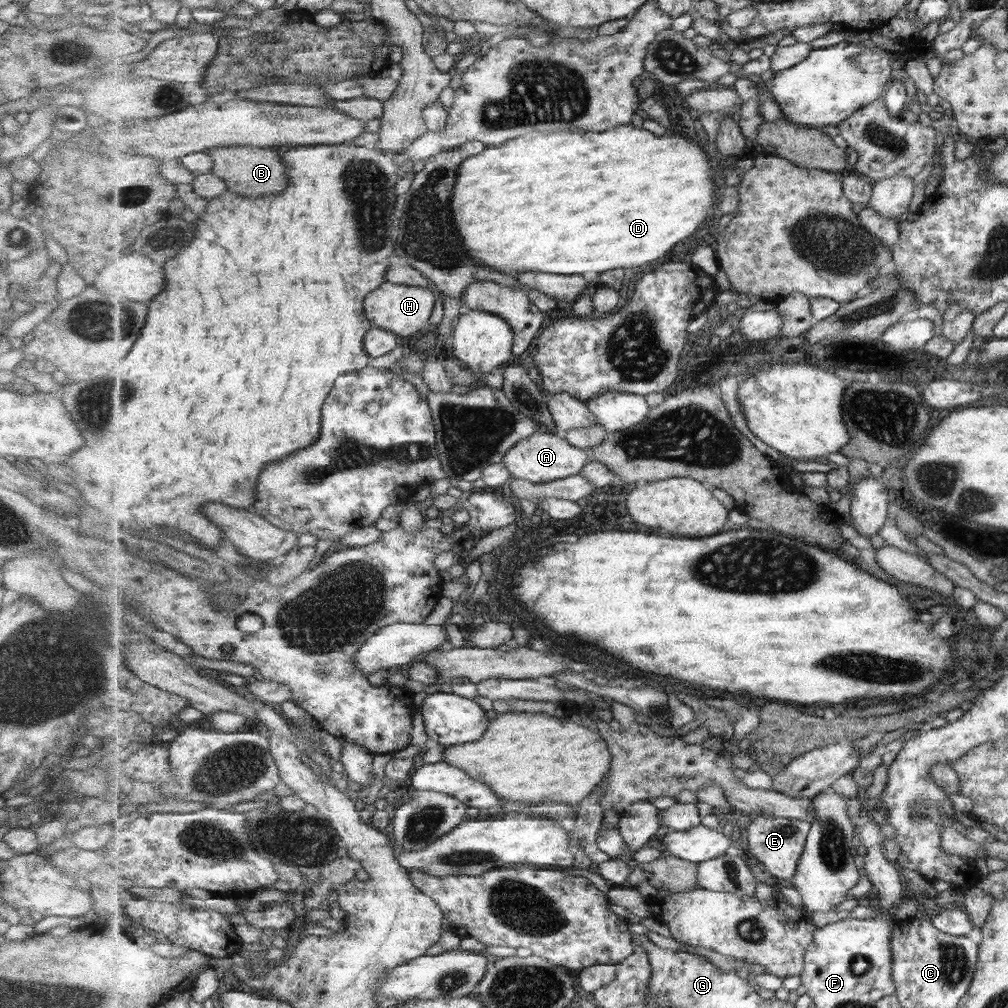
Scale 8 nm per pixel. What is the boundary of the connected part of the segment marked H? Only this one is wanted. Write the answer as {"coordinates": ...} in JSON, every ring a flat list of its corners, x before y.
{"coordinates":[[391,281,384,282,379,289,369,293,364,300,364,309,367,318,373,327,393,332,400,338,413,336,419,330,429,326,435,306,436,289,421,288,420,286,405,286]]}

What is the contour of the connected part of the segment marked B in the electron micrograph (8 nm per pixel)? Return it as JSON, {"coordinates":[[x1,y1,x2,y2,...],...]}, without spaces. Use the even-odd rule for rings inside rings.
{"coordinates":[[222,146,207,149,213,159,212,172,220,176,228,184,229,191,237,194,249,194,253,198,257,196,269,196,269,194,281,194,289,186,287,168,281,160,281,151,260,146]]}

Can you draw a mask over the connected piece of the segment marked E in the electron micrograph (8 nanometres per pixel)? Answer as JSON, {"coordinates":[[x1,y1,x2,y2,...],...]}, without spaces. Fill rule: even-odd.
{"coordinates":[[758,814,751,817,751,823,747,827,748,848,778,882,792,881,797,873,798,864,804,853,805,843,811,829,812,824,805,819]]}

